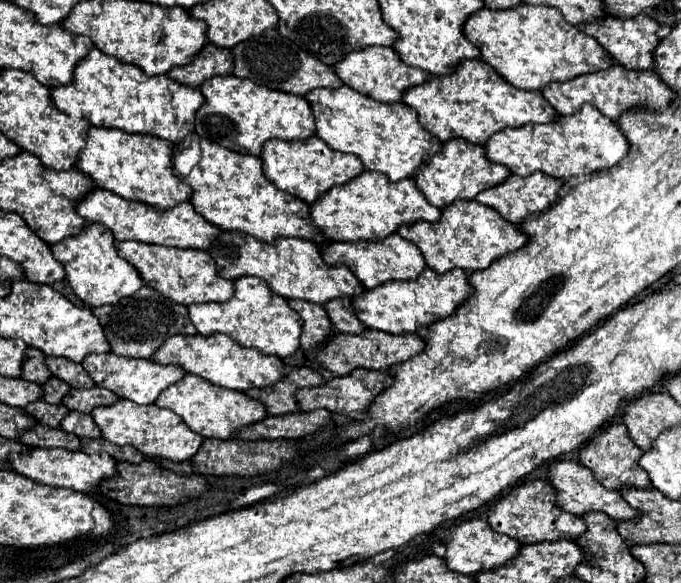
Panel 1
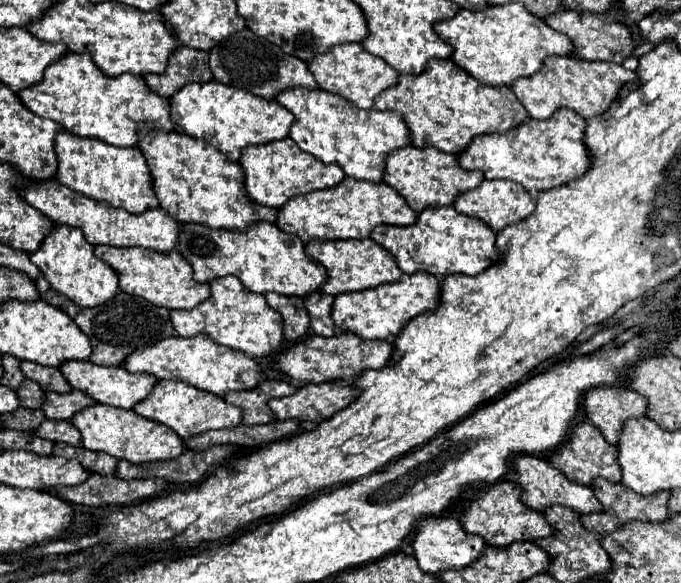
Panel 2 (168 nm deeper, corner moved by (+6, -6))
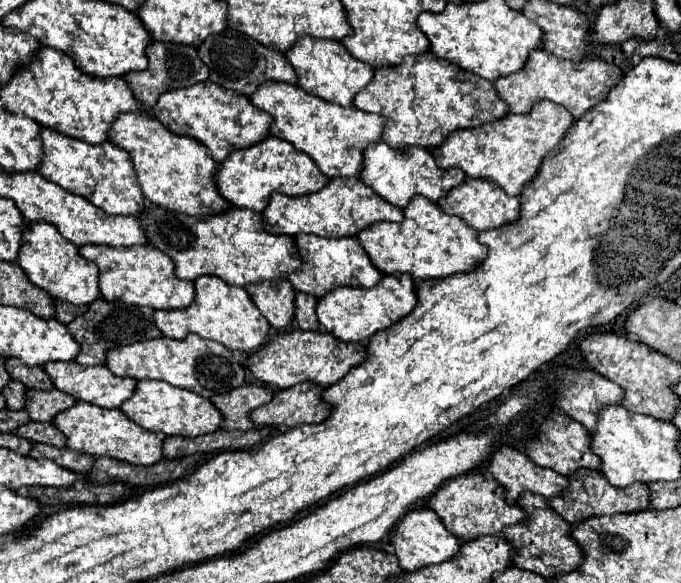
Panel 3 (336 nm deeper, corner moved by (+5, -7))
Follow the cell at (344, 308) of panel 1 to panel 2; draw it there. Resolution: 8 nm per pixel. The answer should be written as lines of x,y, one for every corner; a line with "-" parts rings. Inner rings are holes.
312,294
312,298
306,298
304,304
310,314
310,328
320,336
332,336
336,334
336,326
332,320
332,302
334,296
330,294

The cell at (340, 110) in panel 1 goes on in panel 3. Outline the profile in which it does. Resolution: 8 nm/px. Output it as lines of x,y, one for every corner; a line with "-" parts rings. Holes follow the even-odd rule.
265,81
249,101
273,117
269,133
289,141
297,151
307,153
325,177
355,177
363,167
363,149
369,143
381,141
385,119
375,113
359,111
357,107
341,107
321,97
305,93
297,85

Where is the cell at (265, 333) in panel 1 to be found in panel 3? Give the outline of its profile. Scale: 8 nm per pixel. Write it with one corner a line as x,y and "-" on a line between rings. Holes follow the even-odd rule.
215,275
197,277
193,283
195,283
195,299
189,307
173,309
173,311
155,311
153,315
155,325
165,337
185,339
189,333
195,333
201,339
211,339
223,343
231,351
237,349
245,353
253,353
257,347
265,343
265,337
269,333
269,323
253,305
253,301
243,291
243,287
227,285

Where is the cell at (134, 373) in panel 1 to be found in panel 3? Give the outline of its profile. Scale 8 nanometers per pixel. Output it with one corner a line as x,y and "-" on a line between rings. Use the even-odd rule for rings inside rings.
53,361
53,363
45,363
43,369
45,369
45,373
51,379
51,383
57,389
61,389
63,393
73,395
75,399
87,401
87,403
97,405
97,407
103,407
103,409
119,407
123,401
127,401
133,395
135,385
137,385
135,379
115,377
105,365
99,365
99,367
83,367
83,365
75,363
75,361

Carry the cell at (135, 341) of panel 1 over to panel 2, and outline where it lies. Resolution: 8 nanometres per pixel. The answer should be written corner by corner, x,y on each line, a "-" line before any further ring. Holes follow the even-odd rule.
118,292
112,302
100,304
96,308
80,310
80,314
74,318
78,328
90,338
92,342
92,356
90,360
94,364
102,366
122,366
124,360
140,348
152,346
154,342
176,336
176,330
170,322
170,310
150,304
144,298
130,296
126,292

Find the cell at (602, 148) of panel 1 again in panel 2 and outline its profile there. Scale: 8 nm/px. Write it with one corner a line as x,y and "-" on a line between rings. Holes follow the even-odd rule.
560,108
552,118
528,120
508,134
476,136
460,154
458,162
466,170
480,170
488,180
512,180
522,184
528,192
538,194
576,180
590,170
592,156
584,144
584,134
586,120
574,110

